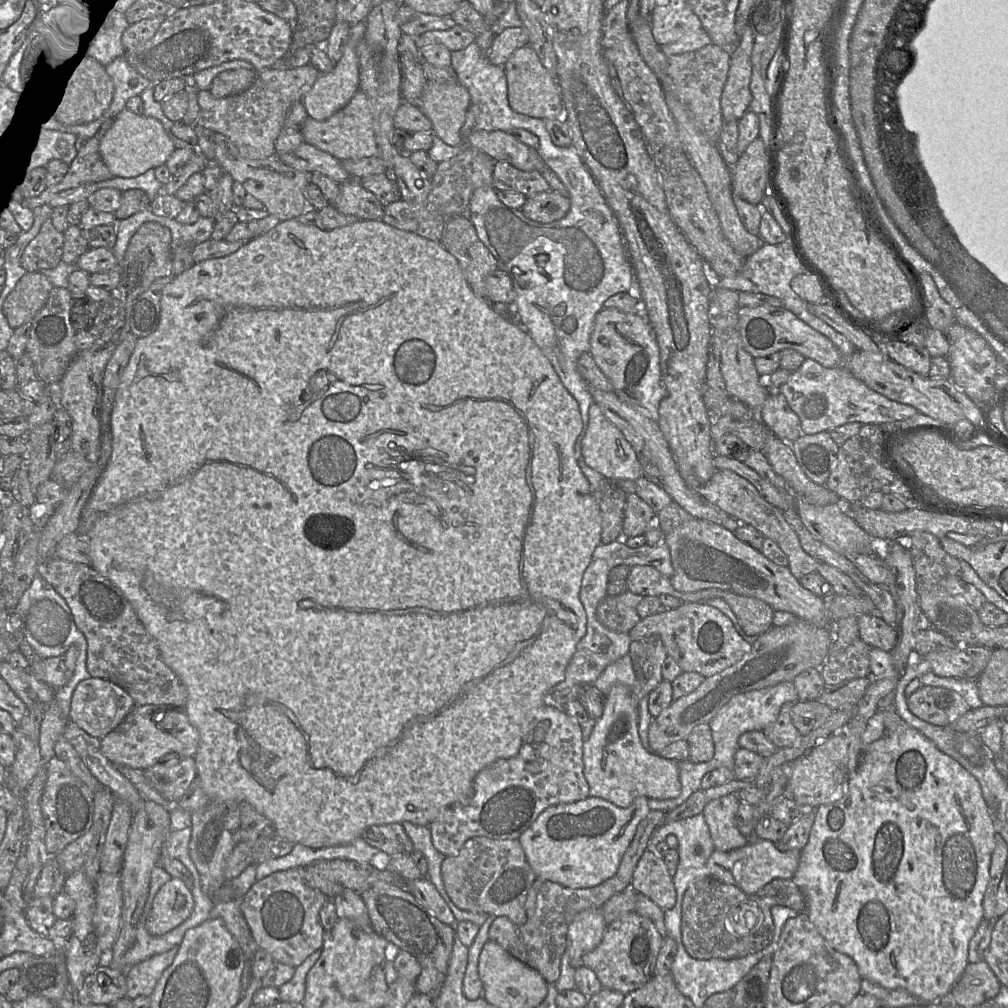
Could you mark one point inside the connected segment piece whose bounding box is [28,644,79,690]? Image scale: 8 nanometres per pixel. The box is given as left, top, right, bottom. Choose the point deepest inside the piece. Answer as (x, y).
(56, 671)

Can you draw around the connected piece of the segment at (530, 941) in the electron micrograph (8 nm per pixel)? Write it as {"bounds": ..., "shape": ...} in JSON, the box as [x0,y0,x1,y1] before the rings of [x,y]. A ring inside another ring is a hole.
{"bounds":[488,810,665,984],"shape":[[[650,810],[638,824],[634,837],[623,854],[616,873],[601,882],[589,887],[572,889],[556,882],[536,878],[531,885],[525,901],[526,922],[516,925],[505,916],[498,916],[492,922],[488,937],[498,943],[510,955],[536,970],[548,984],[554,984],[560,976],[561,958],[566,951],[567,931],[574,917],[587,909],[601,908],[613,895],[630,887],[633,871],[644,851],[654,829],[663,822],[665,812]]]}

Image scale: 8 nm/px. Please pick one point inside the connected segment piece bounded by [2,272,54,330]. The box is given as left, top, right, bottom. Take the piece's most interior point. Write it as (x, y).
(30, 294)

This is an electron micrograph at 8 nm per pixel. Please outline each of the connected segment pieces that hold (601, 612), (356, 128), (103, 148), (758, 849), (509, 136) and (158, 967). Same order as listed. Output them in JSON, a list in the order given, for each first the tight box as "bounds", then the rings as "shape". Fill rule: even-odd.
[{"bounds":[597,591,644,633],"shape":[[[630,591],[618,596],[607,595],[597,607],[599,622],[611,631],[628,633],[641,620],[637,606],[644,596]]]},{"bounds":[302,91,379,161],"shape":[[[357,91],[343,108],[326,120],[317,121],[308,116],[302,128],[302,135],[305,143],[331,154],[340,161],[378,156],[379,153],[370,98],[362,91]]]},{"bounds":[99,109,175,177],"shape":[[[126,109],[115,118],[113,125],[99,139],[100,154],[114,177],[137,177],[151,168],[166,164],[175,148],[159,120],[143,114],[137,115]]]},{"bounds":[707,840,800,895],"shape":[[[750,840],[741,848],[723,852],[716,850],[707,860],[709,875],[734,885],[748,895],[753,895],[774,879],[792,879],[797,871],[800,852],[797,850],[779,851],[773,842]]]},{"bounds":[465,129,547,171],"shape":[[[474,129],[465,139],[466,144],[476,148],[496,161],[505,161],[522,171],[540,171],[547,166],[533,149],[511,132]]]},{"bounds":[125,947,178,1000],"shape":[[[174,947],[128,968],[125,971],[126,997],[133,1000],[137,996],[150,996],[162,972],[172,964],[177,951],[178,947]]]}]

